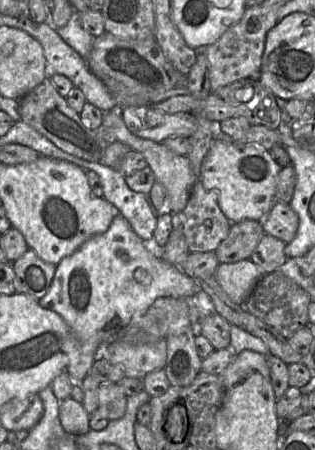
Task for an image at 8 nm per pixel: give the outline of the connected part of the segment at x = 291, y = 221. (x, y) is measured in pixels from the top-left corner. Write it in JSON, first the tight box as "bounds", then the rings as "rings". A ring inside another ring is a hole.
{"bounds":[260,202,299,243],"rings":[[[274,202],[260,222],[266,234],[289,243],[297,233],[299,218],[289,204]]]}

